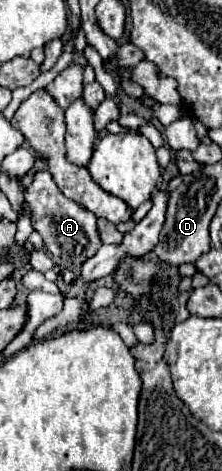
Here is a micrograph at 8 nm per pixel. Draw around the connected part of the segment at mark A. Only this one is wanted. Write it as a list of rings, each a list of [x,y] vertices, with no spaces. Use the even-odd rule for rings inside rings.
[[[37,170],[31,176],[31,184],[25,188],[25,202],[31,208],[31,224],[33,228],[43,236],[45,248],[61,258],[65,266],[71,266],[75,270],[81,268],[81,264],[91,258],[99,246],[103,244],[97,230],[97,216],[91,214],[87,208],[79,206],[77,202],[71,202],[53,182],[51,174],[47,170]]]

